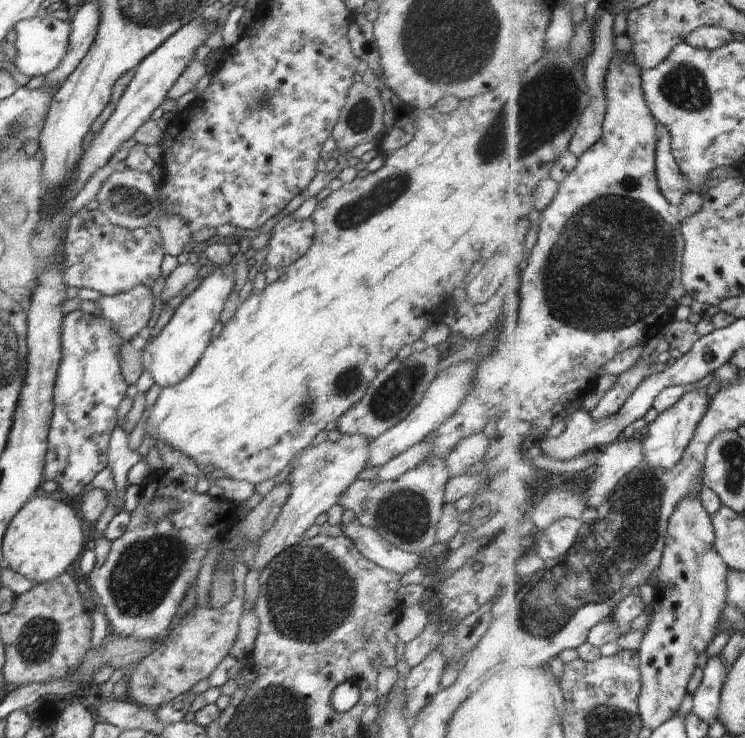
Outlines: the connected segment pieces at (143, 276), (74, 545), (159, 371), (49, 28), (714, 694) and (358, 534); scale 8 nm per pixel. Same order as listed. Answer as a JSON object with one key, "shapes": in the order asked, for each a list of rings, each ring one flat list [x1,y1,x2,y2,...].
{"shapes":[[[87,207,80,208,71,216,63,251,67,286,92,289,110,296,125,293,138,285,152,288,161,276,160,265,167,254,156,226,130,231,113,225,100,209,89,210]],[[38,493,30,497,9,522,2,539,1,551,5,566,38,584,66,572,68,566,81,556,80,552,84,551,82,546,82,520,74,509,64,504,59,495]],[[231,263,214,265,213,272,204,277,196,290,179,304,162,332,143,348,143,370,152,374,156,384,162,388,173,387,192,372,210,344,212,328,216,326,233,286,234,266]],[[36,16,22,19,13,26,11,40,17,48,16,68,24,76,46,76,56,70,65,59,69,45,70,23,53,17]],[[722,655,708,660,705,665,704,680,700,687,693,693,693,713,698,718,704,718,706,722,714,722,719,719,720,706,722,706,723,691,728,681,729,670]],[[356,517,348,523,341,523,346,535,368,560,383,569,401,574,410,572,422,560,417,554,404,552,393,544,386,542,377,530,364,526]]]}

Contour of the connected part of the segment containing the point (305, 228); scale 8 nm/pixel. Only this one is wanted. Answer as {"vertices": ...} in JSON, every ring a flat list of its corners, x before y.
{"vertices":[[290,213,281,218,269,233,265,264,281,270,307,253,315,235,315,224,311,217,298,220]]}

